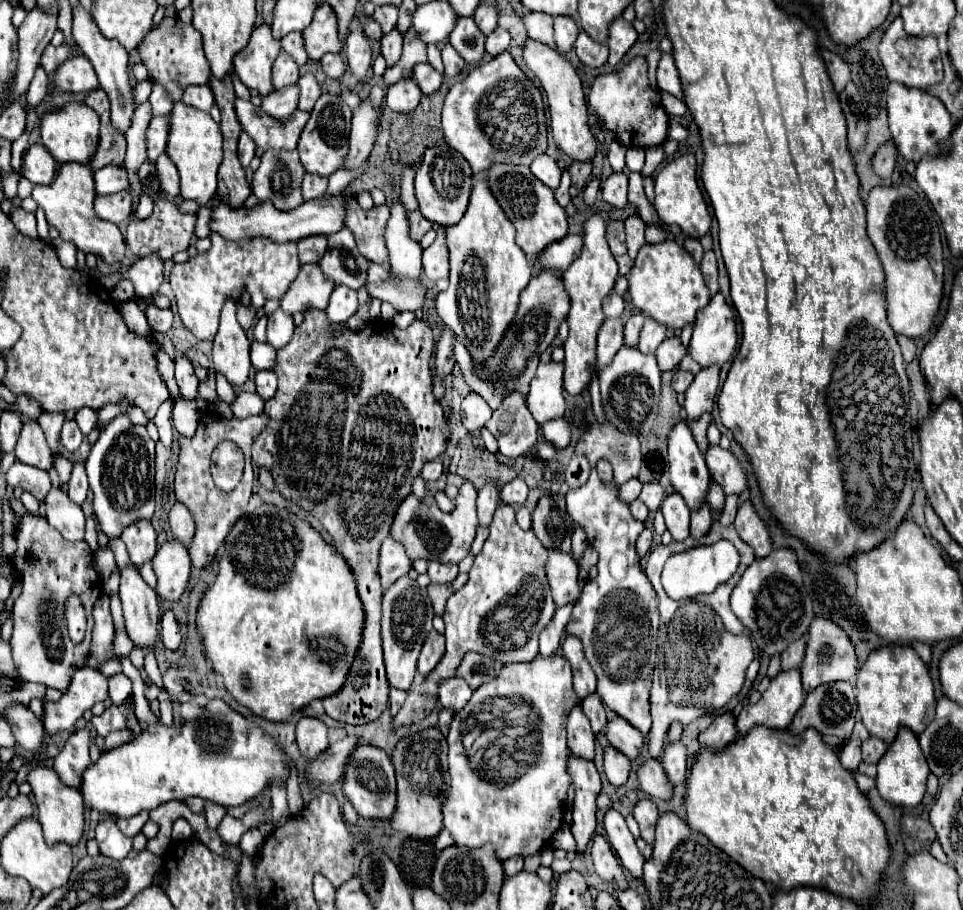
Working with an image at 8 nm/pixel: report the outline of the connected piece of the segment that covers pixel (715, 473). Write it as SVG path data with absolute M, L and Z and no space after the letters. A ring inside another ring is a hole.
M719 445L709 447L705 463L709 467L711 477L723 485L727 495L733 495L733 493L739 495L747 487L747 473L741 467L739 459L729 449L723 449Z

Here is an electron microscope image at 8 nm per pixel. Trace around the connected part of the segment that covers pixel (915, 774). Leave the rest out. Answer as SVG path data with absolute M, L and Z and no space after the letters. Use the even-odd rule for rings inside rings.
M901 727L895 741L889 745L887 753L881 757L877 763L877 789L883 799L895 803L895 805L905 805L905 807L915 807L921 803L923 793L925 793L925 783L927 783L929 767L925 763L925 757L921 755L921 747L917 743L917 735L909 727Z

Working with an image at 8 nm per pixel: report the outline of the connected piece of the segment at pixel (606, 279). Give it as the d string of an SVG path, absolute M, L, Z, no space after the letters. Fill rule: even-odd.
M595 213L583 223L583 251L579 259L575 259L575 263L563 273L565 291L571 299L571 309L567 315L569 337L563 345L565 347L565 389L571 395L579 395L589 385L589 377L595 367L595 339L603 323L601 301L613 289L617 275L619 275L617 261L609 251L605 239L605 219L599 213Z

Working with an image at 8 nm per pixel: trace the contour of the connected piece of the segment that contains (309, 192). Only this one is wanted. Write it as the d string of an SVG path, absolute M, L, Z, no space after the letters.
M305 173L303 187L301 187L301 191L303 191L303 199L305 199L305 201L323 197L323 195L325 195L325 189L327 189L327 177L313 175L313 173Z

